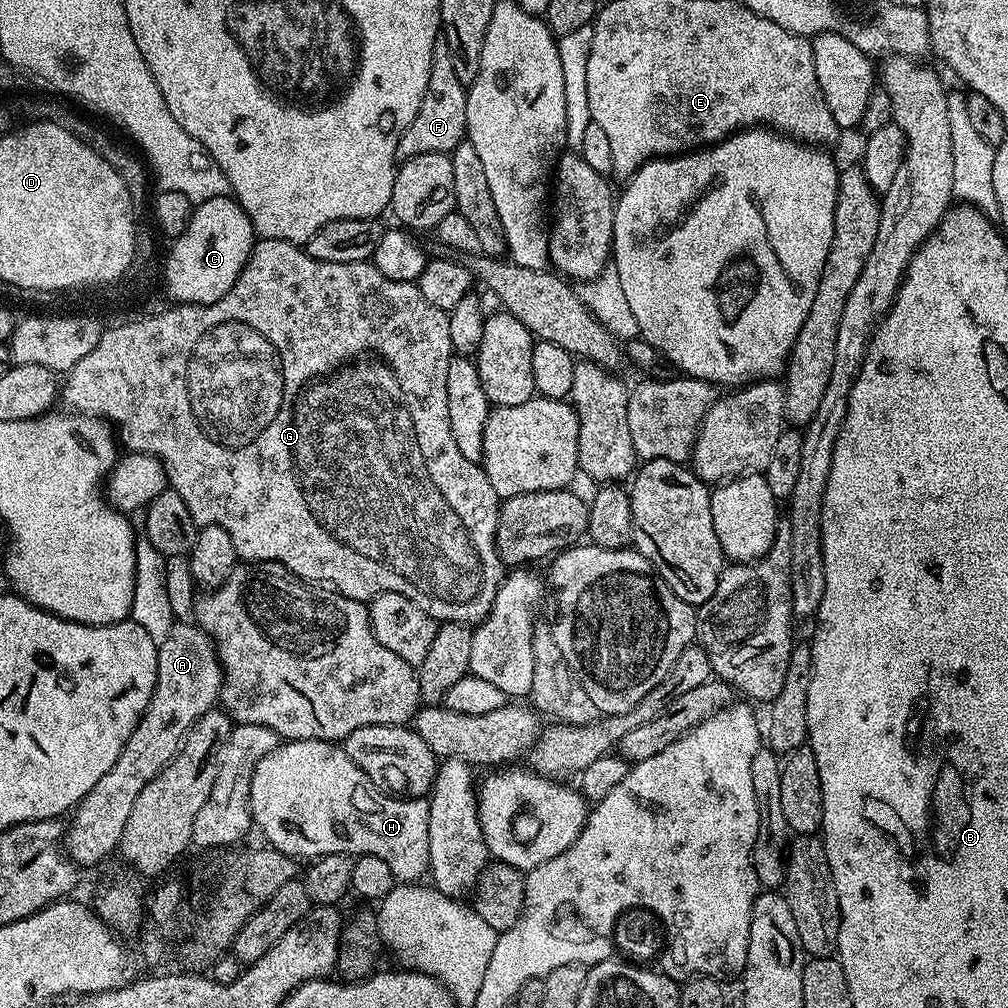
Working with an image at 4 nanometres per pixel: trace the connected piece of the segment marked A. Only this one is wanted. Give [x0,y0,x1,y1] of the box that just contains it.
[62,623,224,866]

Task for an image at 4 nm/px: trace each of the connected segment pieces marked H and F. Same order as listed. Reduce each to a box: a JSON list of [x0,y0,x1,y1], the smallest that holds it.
[[249,739,429,883],[397,38,467,161]]

